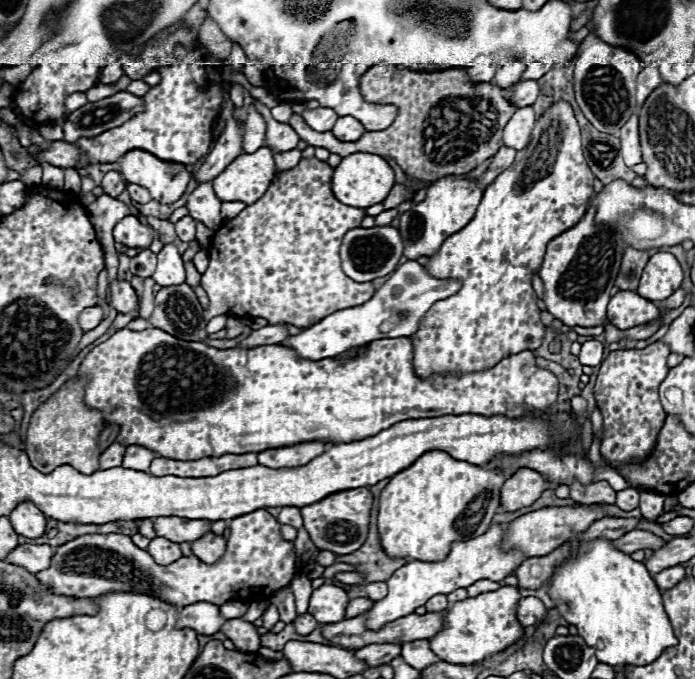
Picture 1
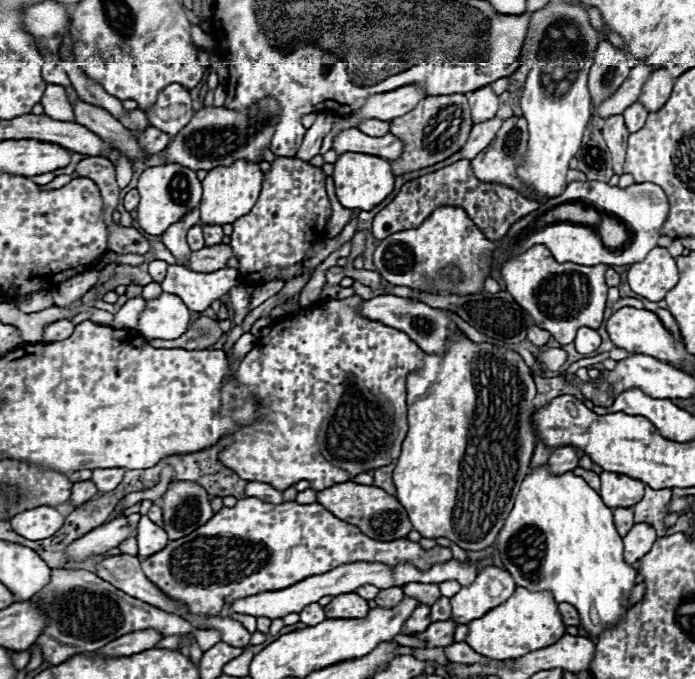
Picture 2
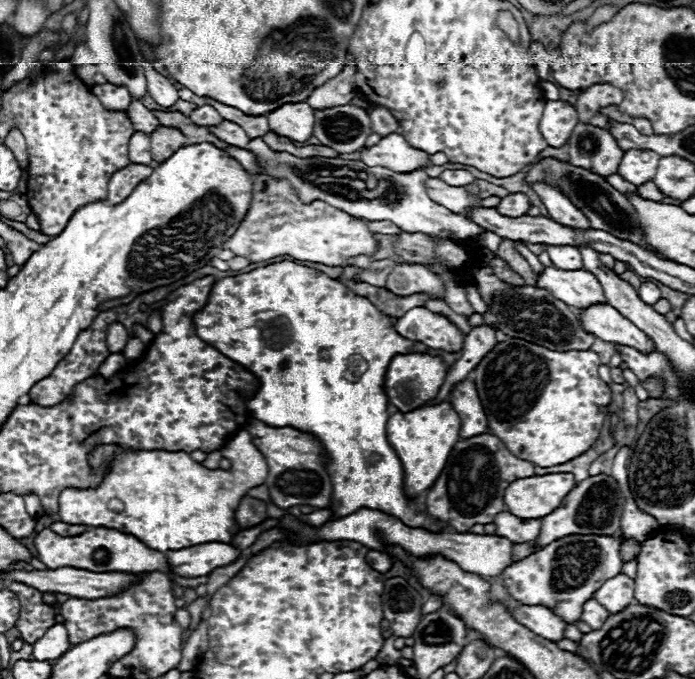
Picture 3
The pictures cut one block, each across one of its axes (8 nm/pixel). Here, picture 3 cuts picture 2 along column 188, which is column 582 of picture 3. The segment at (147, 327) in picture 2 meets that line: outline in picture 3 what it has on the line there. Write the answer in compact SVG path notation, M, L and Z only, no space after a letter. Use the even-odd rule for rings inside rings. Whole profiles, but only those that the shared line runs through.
M608 304L580 310L578 318L582 320L584 330L588 334L594 334L596 338L622 344L622 346L630 346L630 348L638 348L640 352L646 352L646 354L656 350L656 344L650 336L646 336L636 324L626 320L616 308Z

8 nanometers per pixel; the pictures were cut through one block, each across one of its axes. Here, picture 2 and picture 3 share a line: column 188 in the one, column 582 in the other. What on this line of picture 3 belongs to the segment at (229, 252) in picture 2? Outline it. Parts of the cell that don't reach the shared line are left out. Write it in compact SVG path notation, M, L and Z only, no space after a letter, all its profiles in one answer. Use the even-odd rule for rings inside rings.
M548 246L546 248L550 254L550 260L556 268L562 270L574 270L574 268L584 268L582 264L582 254L574 246Z

